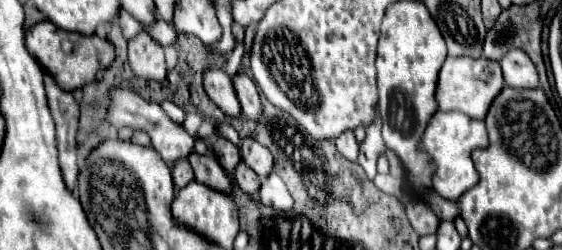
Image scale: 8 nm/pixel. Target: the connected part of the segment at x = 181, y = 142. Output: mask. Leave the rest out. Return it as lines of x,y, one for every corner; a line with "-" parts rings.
111,86
109,88
109,110
107,110
107,120
119,128
119,126
131,126
135,130
145,130
149,136
151,136
151,144
153,148
161,154
161,158
167,162
167,166
171,166
177,158
185,158
191,150
193,150
193,144
195,144
195,138
189,136
183,126
171,122
167,118
167,114
161,110
159,104
153,104
153,102
147,102
143,100
141,96
133,94
131,90
121,90
117,86

